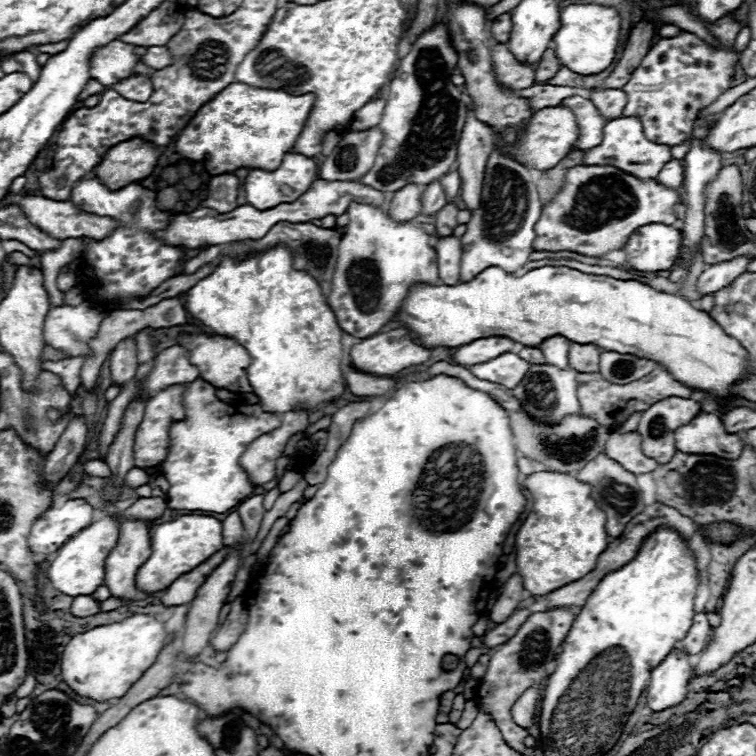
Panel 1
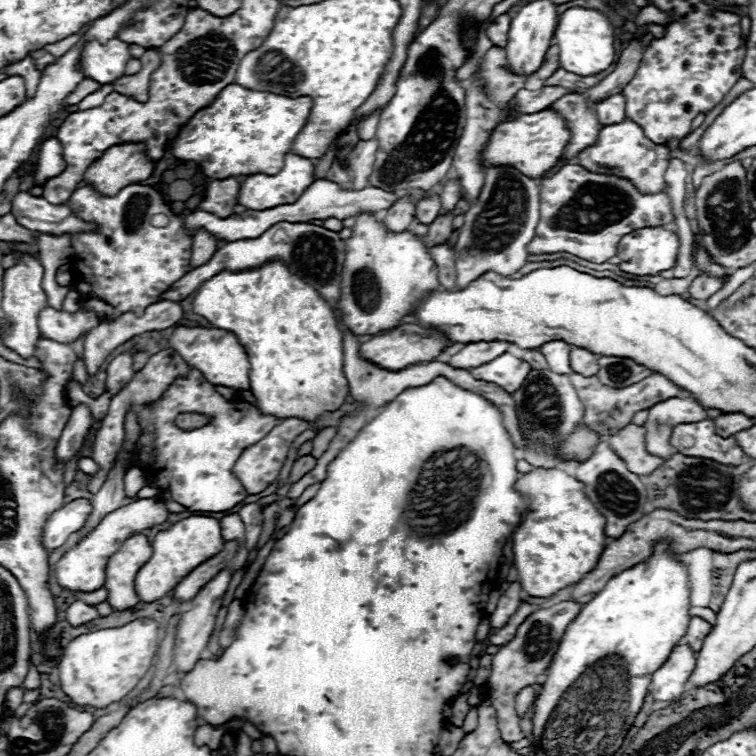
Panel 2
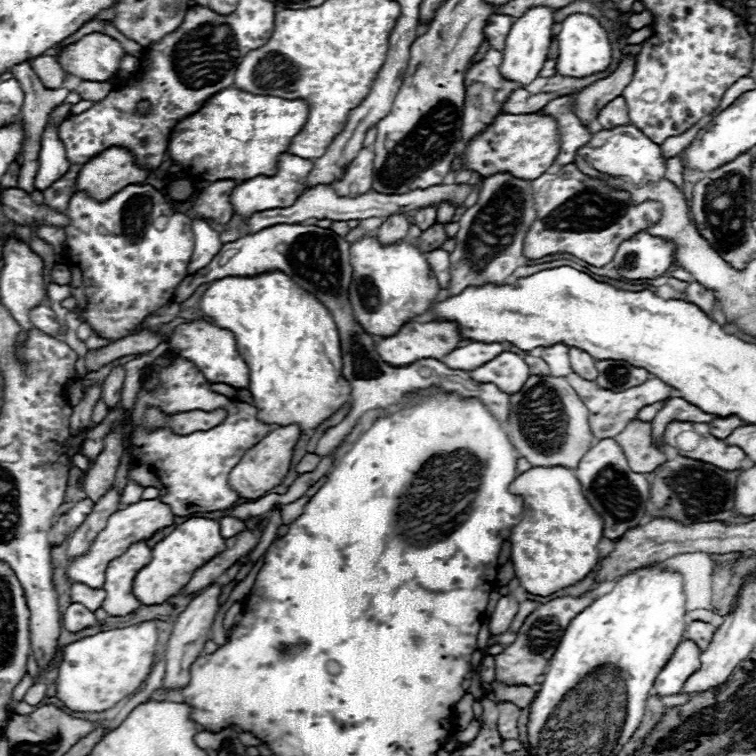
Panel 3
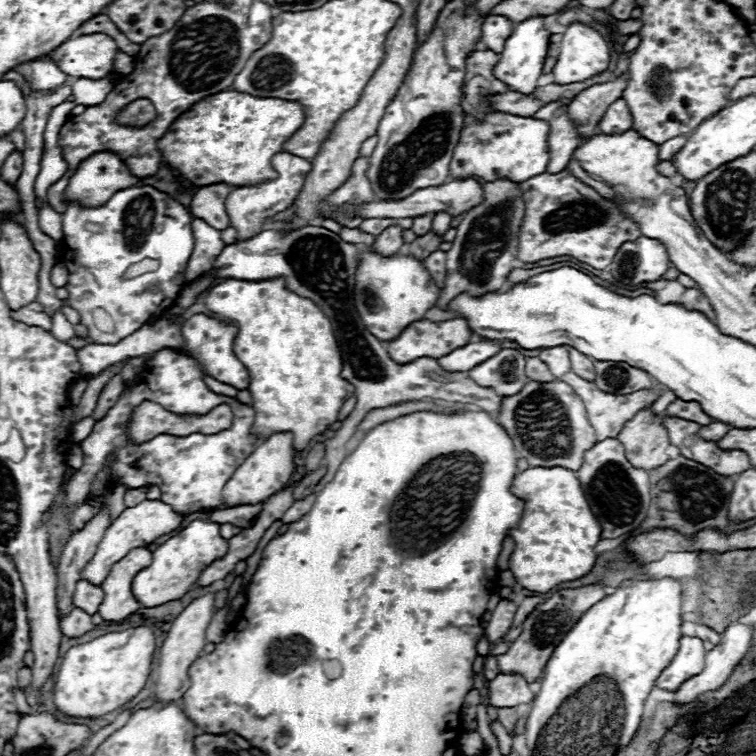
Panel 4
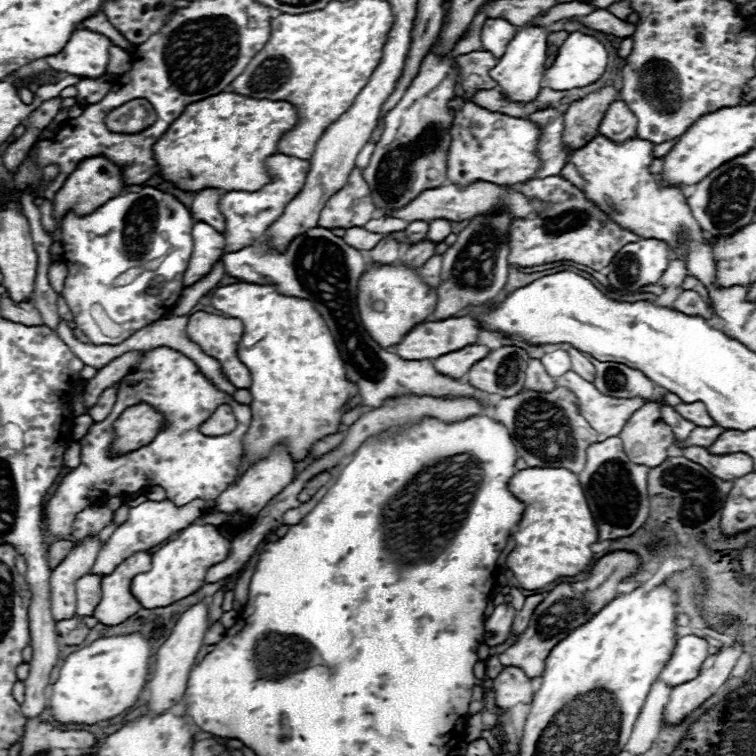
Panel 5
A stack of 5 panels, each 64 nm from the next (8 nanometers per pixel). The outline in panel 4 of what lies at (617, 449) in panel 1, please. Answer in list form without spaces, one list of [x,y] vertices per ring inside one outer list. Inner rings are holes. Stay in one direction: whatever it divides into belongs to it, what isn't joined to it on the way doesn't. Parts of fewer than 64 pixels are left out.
[[[650,408],[640,410],[632,420],[628,420],[618,434],[618,440],[624,444],[628,462],[636,468],[654,470],[668,460],[664,454],[670,444],[668,430],[662,424],[662,416],[654,414]]]

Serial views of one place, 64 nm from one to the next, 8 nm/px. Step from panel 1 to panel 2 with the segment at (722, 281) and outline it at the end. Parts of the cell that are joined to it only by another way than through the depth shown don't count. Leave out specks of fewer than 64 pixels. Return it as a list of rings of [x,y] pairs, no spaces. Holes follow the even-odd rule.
[[[698,276],[692,284],[690,284],[690,300],[700,300],[706,302],[712,294],[716,294],[722,288],[722,282],[708,278],[708,276]]]

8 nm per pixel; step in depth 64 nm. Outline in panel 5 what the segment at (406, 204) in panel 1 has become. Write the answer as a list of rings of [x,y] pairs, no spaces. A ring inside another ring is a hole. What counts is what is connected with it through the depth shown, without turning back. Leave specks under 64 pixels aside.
[[[390,236],[370,250],[372,264],[394,264],[398,258],[400,258],[400,242],[396,242]]]

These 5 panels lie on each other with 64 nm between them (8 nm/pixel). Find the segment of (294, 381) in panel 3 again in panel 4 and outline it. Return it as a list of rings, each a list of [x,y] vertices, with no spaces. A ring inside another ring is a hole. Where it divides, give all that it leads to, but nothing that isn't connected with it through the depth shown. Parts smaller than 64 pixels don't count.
[[[228,278],[226,282],[220,282],[210,288],[206,296],[206,306],[220,320],[236,322],[240,328],[234,352],[250,372],[248,390],[252,394],[252,408],[256,408],[252,432],[258,436],[258,440],[268,440],[268,436],[276,432],[292,432],[294,450],[300,452],[310,444],[316,434],[326,432],[334,422],[338,422],[338,412],[342,404],[354,394],[354,386],[340,376],[342,356],[338,342],[332,334],[330,320],[312,300],[286,290],[282,278],[260,282]]]

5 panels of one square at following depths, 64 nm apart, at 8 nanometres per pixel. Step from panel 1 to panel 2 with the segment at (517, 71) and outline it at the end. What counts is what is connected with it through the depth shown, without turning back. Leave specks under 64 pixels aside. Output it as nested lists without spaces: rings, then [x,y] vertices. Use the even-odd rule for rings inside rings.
[[[492,46],[486,52],[484,60],[480,62],[478,70],[472,74],[472,78],[468,80],[468,86],[466,86],[466,122],[464,122],[464,132],[460,136],[460,144],[456,146],[456,156],[452,160],[454,170],[462,178],[462,190],[464,190],[464,198],[466,200],[476,200],[478,198],[480,188],[484,184],[484,170],[478,164],[480,152],[482,152],[484,144],[488,142],[490,132],[502,120],[508,102],[512,100],[512,96],[520,88],[524,88],[524,82],[526,82],[524,76],[514,76],[504,66],[506,66],[506,52],[504,52],[504,48]]]

